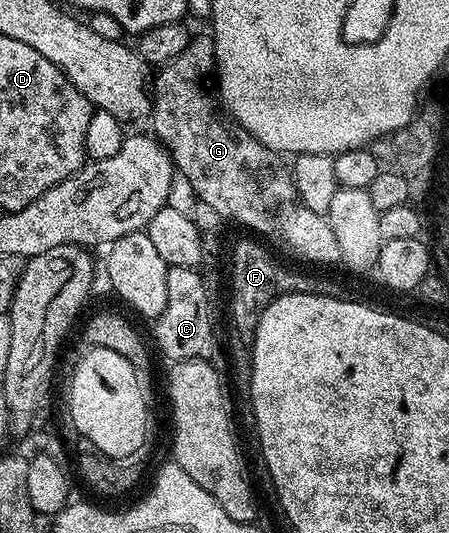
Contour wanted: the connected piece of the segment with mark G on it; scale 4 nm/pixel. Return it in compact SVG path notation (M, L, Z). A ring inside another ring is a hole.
M196 33L185 52L178 54L167 65L158 67L156 74L159 75L156 78L154 75L153 78L154 97L149 111L150 133L166 148L171 155L171 161L175 163L176 171L192 185L193 194L203 206L207 205L213 213L220 214L223 218L232 218L251 230L263 230L267 226L267 217L270 216L271 210L278 211L286 207L296 197L295 182L291 179L290 169L279 163L282 162L280 155L274 150L261 144L245 128L237 124L226 126L219 119L220 111L217 109L216 99L213 94L211 99L210 92L203 87L202 82L202 78L214 70L215 39L210 33Z

